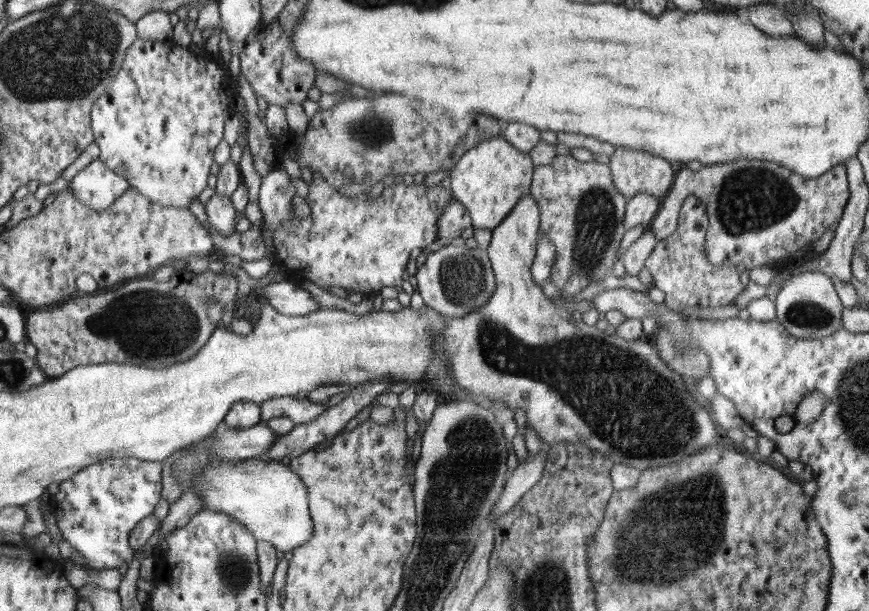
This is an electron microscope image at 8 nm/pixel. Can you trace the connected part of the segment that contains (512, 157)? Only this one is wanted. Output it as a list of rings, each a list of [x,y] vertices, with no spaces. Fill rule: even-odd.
[[[497,134],[495,138],[483,140],[477,146],[473,146],[463,156],[463,160],[455,164],[449,178],[449,190],[453,200],[457,200],[459,204],[463,204],[463,208],[467,208],[473,230],[493,232],[523,196],[531,196],[529,192],[531,174],[533,174],[531,156],[523,154],[501,134]]]

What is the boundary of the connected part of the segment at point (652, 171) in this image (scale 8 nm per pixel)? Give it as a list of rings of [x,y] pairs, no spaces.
[[[615,146],[615,152],[609,158],[609,170],[611,170],[611,182],[615,184],[615,190],[625,198],[633,198],[637,194],[647,194],[655,200],[665,198],[673,184],[673,168],[671,162],[661,160],[659,156],[651,156],[645,150],[635,150],[635,148],[625,148],[625,146]]]

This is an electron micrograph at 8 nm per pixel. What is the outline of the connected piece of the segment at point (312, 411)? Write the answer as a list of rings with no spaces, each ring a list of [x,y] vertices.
[[[279,396],[279,398],[265,400],[263,404],[259,404],[259,408],[261,408],[261,422],[267,422],[267,420],[279,418],[279,416],[287,416],[295,426],[311,422],[327,410],[325,404],[313,404],[307,398],[297,400],[295,396]]]

